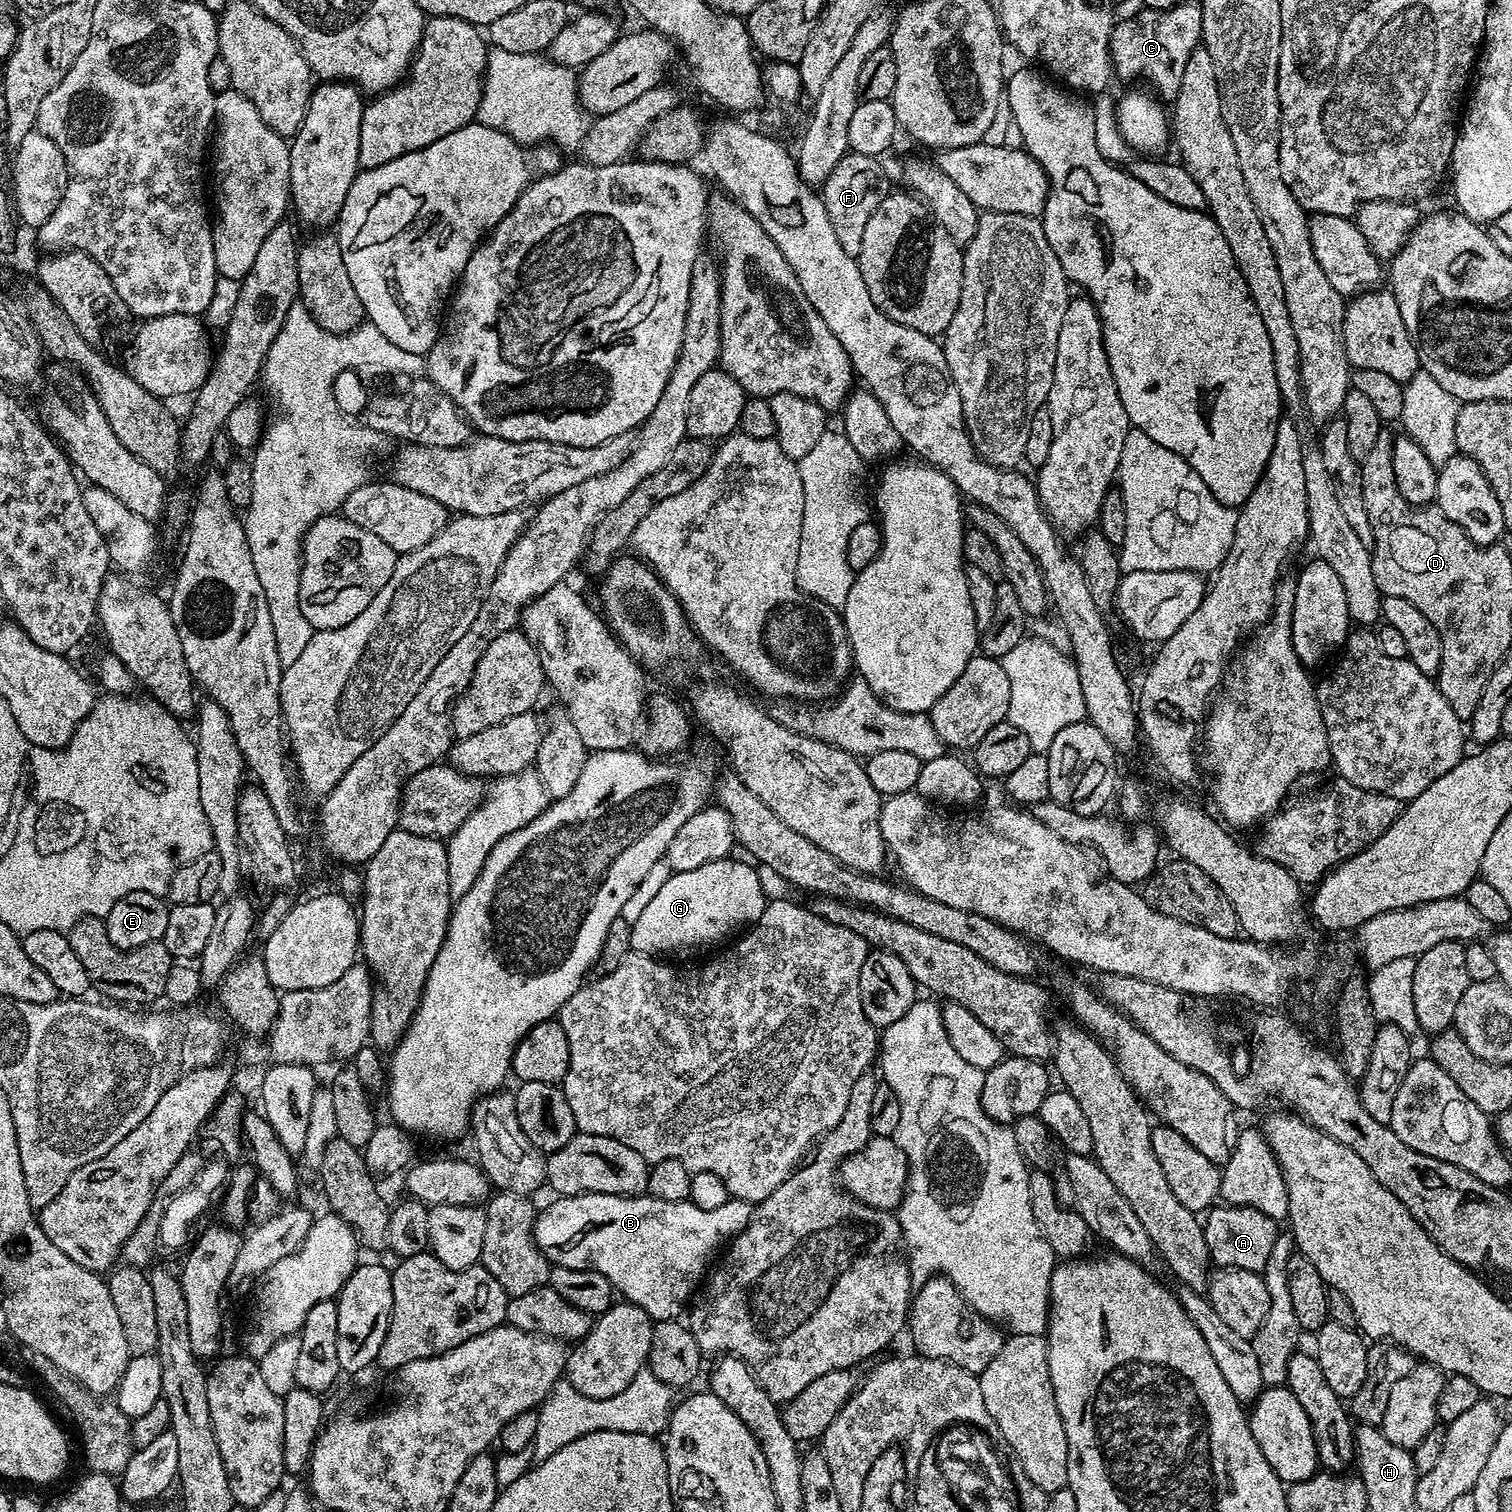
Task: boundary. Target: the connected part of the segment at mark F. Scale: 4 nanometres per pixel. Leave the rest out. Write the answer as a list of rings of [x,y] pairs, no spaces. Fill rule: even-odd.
[[[850,150],[840,159],[838,166],[834,166],[834,170],[824,179],[822,185],[826,214],[830,214],[830,226],[834,226],[834,234],[842,245],[842,250],[846,250],[846,254],[851,256],[859,257],[866,222],[870,222],[870,214],[878,210],[878,206],[890,192],[885,165],[880,163],[877,157]]]

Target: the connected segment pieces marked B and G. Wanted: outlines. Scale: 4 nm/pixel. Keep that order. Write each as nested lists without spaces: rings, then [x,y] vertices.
[[[583,1192],[580,1196],[562,1196],[553,1201],[545,1212],[543,1209],[537,1215],[536,1225],[532,1227],[532,1237],[543,1250],[546,1259],[557,1268],[598,1270],[612,1283],[619,1295],[620,1292],[624,1295],[621,1297],[627,1303],[642,1306],[642,1310],[646,1310],[653,1322],[677,1319],[681,1315],[679,1312],[685,1311],[713,1263],[712,1255],[716,1251],[719,1253],[726,1242],[731,1241],[732,1237],[752,1221],[753,1210],[753,1205],[748,1201],[735,1198],[730,1198],[714,1210],[698,1210],[698,1206],[694,1206],[689,1199],[682,1202],[662,1202],[647,1194],[615,1196]]]
[[[732,858],[706,862],[698,870],[672,872],[669,880],[646,905],[646,910],[639,915],[632,926],[630,942],[632,951],[643,952],[645,956],[672,958],[675,952],[704,952],[715,944],[720,944],[739,924],[751,926],[760,919],[764,912],[766,899],[762,892],[758,874],[751,863],[732,861]]]

